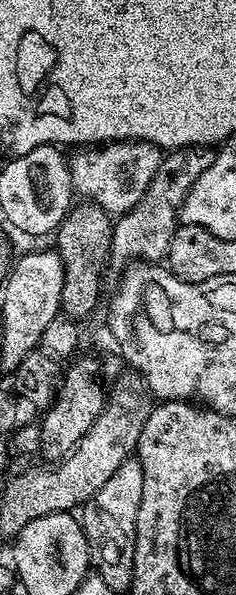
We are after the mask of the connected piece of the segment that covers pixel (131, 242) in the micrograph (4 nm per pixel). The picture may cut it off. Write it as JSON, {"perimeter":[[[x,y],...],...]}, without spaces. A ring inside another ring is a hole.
{"perimeter":[[[195,147],[192,149],[171,149],[165,154],[160,163],[160,171],[152,179],[148,191],[124,214],[121,214],[113,222],[111,235],[111,247],[109,256],[109,268],[121,270],[134,262],[158,263],[165,258],[170,249],[172,235],[180,224],[182,204],[192,189],[192,183],[208,171],[212,163],[215,150],[210,147]],[[122,265],[122,266],[121,266]]]}

